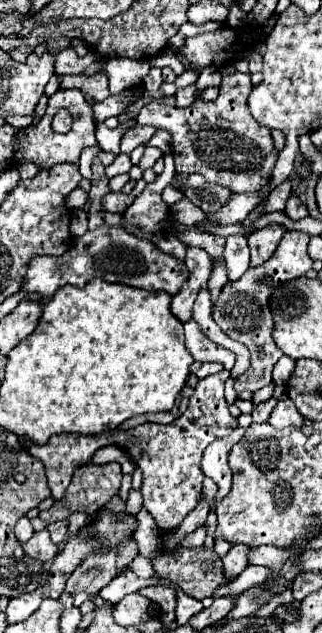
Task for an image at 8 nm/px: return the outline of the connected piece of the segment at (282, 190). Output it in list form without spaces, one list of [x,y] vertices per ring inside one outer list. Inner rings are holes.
[[[286,179],[282,185],[278,185],[278,187],[270,193],[270,197],[268,197],[266,203],[264,203],[262,213],[266,215],[266,213],[274,213],[274,211],[284,211],[284,205],[286,205],[286,201],[288,201],[290,191],[292,191],[292,181]]]

